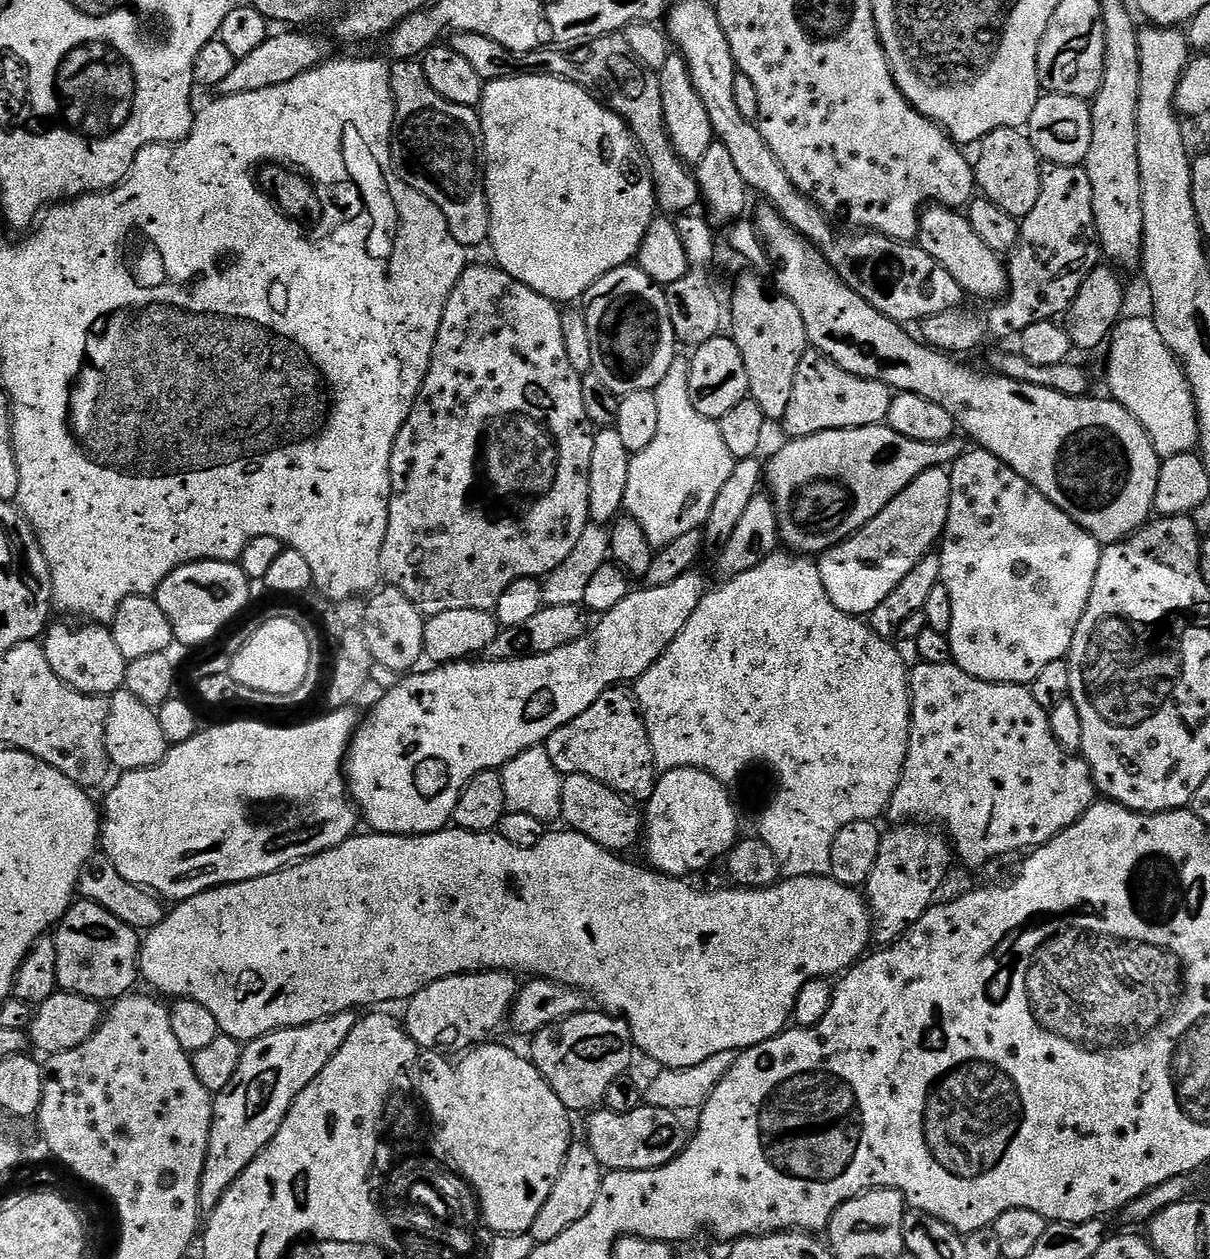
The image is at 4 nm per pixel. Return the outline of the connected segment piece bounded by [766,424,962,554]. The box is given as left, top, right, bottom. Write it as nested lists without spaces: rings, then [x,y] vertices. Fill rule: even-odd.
[[[884,424],[865,428],[839,428],[818,434],[789,439],[766,464],[766,492],[776,508],[780,539],[796,554],[823,554],[842,543],[860,528],[866,527],[918,474],[931,468],[951,465],[962,454],[959,439],[943,440],[937,444],[918,442],[898,434]]]

